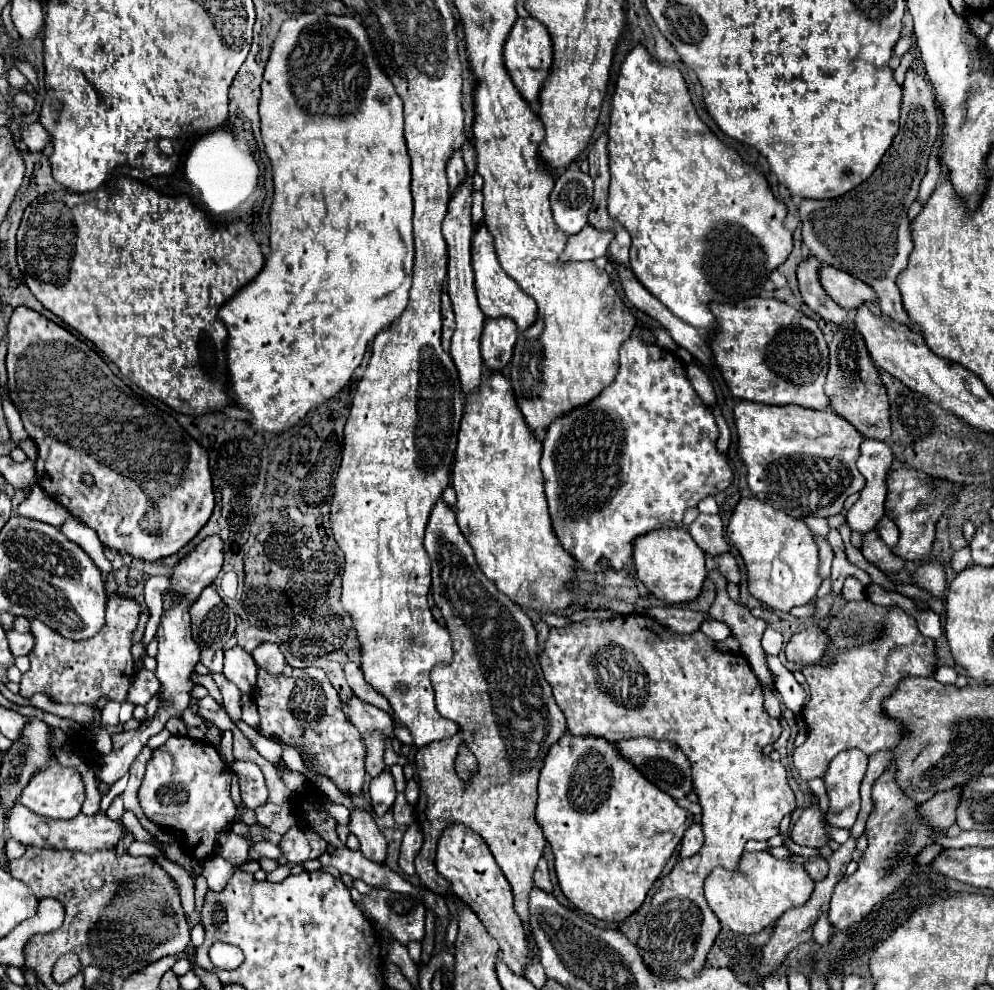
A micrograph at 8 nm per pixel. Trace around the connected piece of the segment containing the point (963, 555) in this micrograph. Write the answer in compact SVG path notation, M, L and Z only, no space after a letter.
M966 546L966 548L958 550L958 552L950 558L950 566L952 566L956 572L962 572L964 568L968 568L968 566L970 566L970 548Z

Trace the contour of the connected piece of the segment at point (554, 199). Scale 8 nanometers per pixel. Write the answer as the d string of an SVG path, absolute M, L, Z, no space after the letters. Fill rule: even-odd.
M568 166L554 184L554 190L550 194L550 204L552 204L552 214L554 214L554 222L566 232L566 234L578 234L586 224L588 224L588 212L592 208L592 192L594 192L594 184L592 178L582 172L576 166Z

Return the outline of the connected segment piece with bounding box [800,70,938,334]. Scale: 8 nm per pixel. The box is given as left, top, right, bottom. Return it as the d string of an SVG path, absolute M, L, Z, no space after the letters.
M908 70L906 82L904 82L902 112L900 112L900 132L896 134L888 152L882 156L874 174L866 182L862 182L858 188L839 198L834 198L834 200L802 200L802 204L800 204L802 240L810 248L810 252L816 258L820 258L824 264L830 264L830 266L844 270L856 278L862 278L862 282L866 282L868 286L872 286L876 290L876 294L880 298L880 308L888 318L892 318L894 322L906 324L910 330L920 332L920 334L922 334L922 330L918 328L918 324L910 322L910 318L902 306L896 278L908 266L908 256L912 252L910 220L906 214L908 214L910 204L918 198L918 186L926 174L926 162L932 152L936 136L938 136L938 118L936 118L932 88L920 74Z

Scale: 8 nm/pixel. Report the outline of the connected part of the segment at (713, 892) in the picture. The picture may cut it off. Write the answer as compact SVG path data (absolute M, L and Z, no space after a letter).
M744 852L738 864L738 870L714 868L704 882L704 894L706 894L708 906L718 916L720 924L748 936L760 932L764 926L774 924L780 918L780 914L784 914L786 910L794 906L802 906L810 898L812 890L814 890L814 880L806 874L802 864L790 862L790 860L778 860L770 852Z

